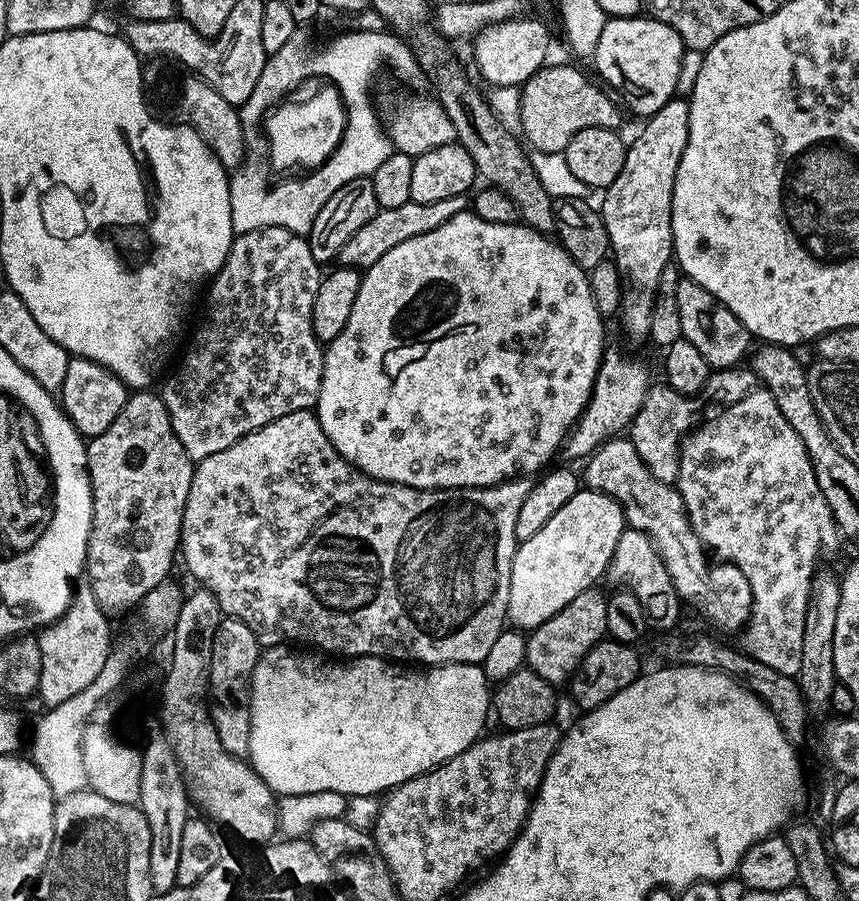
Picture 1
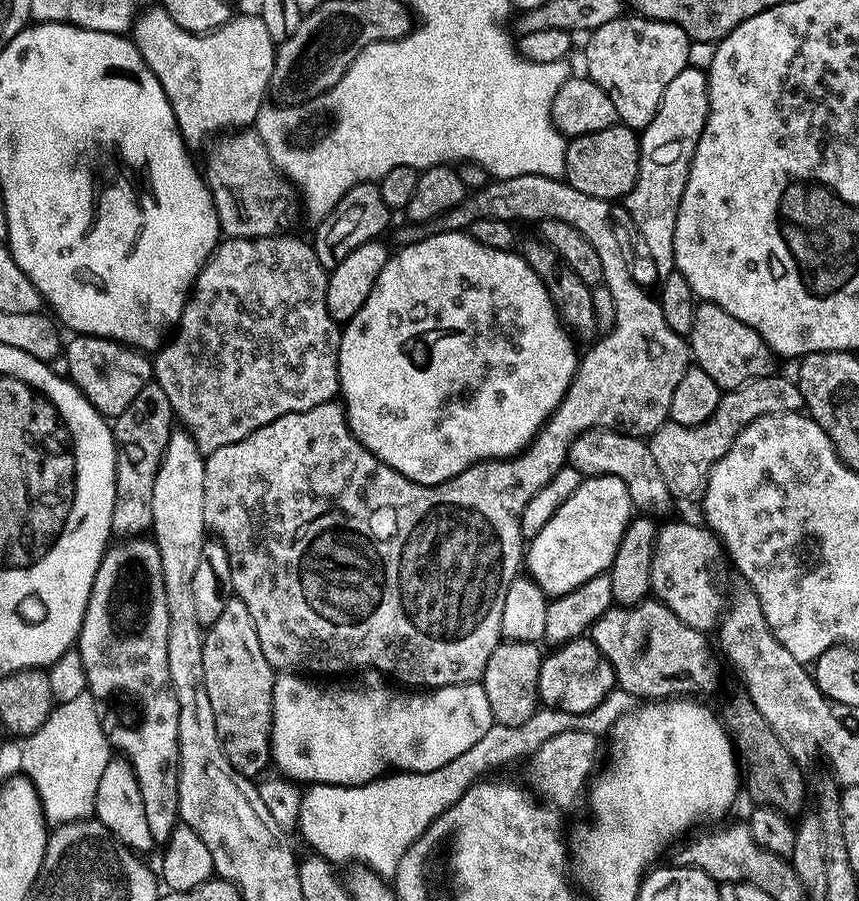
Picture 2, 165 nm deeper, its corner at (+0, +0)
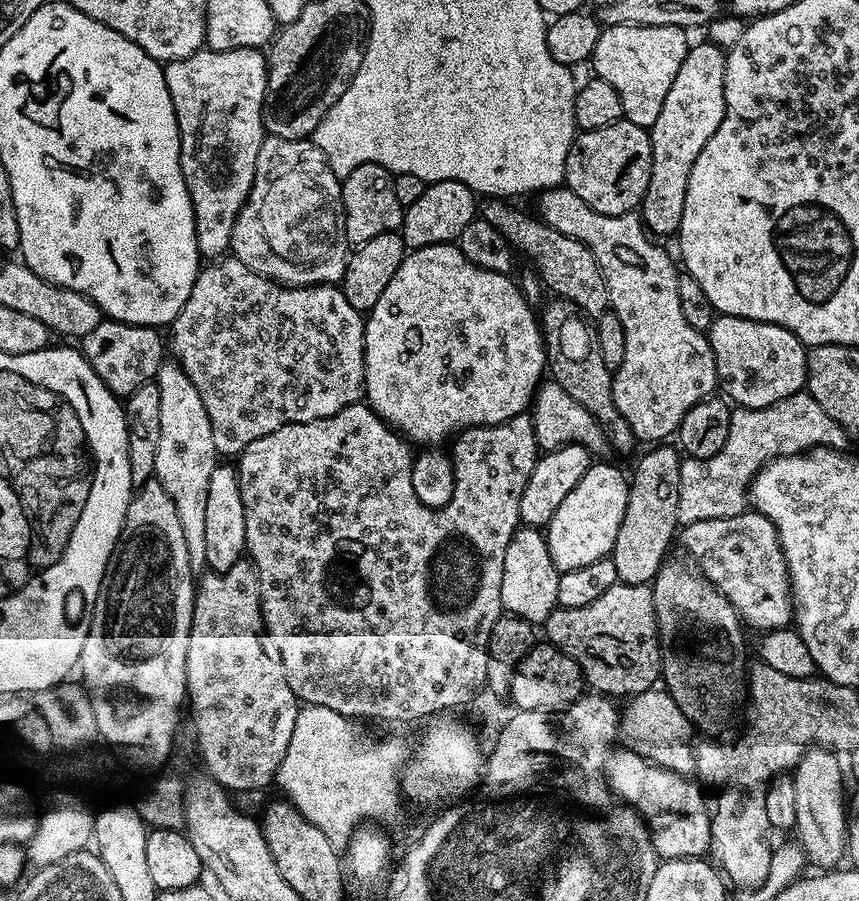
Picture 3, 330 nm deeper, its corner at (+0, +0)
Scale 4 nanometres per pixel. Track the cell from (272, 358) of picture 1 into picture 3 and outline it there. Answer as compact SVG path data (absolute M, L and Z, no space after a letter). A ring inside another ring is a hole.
M220 258L209 266L201 267L196 275L194 286L190 290L190 298L186 298L186 306L176 315L170 325L170 352L175 363L194 382L194 390L202 397L202 406L206 406L206 418L210 418L210 430L214 434L214 446L217 453L224 458L236 458L244 447L266 434L274 434L287 424L301 424L311 420L321 420L327 416L338 414L346 406L357 403L364 396L364 321L365 317L350 302L346 302L346 294L335 284L307 284L305 288L289 288L286 284L278 284L265 276L254 274L250 266L242 266L235 258Z

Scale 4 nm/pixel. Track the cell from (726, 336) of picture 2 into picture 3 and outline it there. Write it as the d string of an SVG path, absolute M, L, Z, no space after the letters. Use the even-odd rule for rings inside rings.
M717 315L706 333L716 363L716 379L723 395L733 405L761 408L790 394L805 391L808 383L806 345L790 330L777 324L747 320L741 316Z

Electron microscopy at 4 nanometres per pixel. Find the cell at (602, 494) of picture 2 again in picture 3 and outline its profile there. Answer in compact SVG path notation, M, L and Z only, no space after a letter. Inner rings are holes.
M596 462L582 474L582 482L566 494L562 506L554 510L554 518L546 526L550 558L558 571L578 570L578 566L590 566L590 562L612 555L622 514L626 514L628 482L629 477L625 473L623 476L614 465Z

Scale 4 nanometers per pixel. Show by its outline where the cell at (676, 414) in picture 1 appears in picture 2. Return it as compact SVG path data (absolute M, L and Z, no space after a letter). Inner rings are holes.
M773 374L746 381L742 386L729 388L721 395L718 410L706 422L696 426L682 426L666 422L647 437L646 443L658 470L673 498L692 496L708 482L708 471L717 464L736 441L736 435L750 422L766 414L798 412L804 408L800 385L788 376Z

